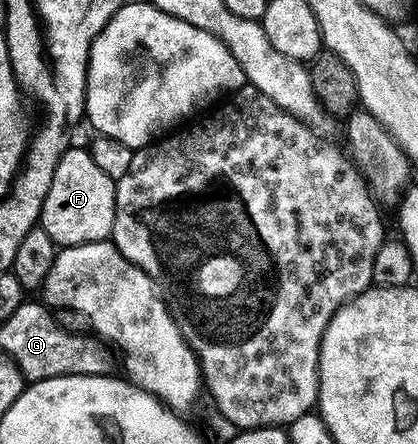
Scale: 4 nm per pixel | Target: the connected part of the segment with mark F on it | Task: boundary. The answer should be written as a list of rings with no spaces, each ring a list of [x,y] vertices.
[[[70,146],[59,153],[57,160],[60,161],[52,172],[52,181],[46,184],[48,193],[40,211],[39,227],[58,246],[107,241],[116,217],[116,181],[94,162],[87,147]]]

